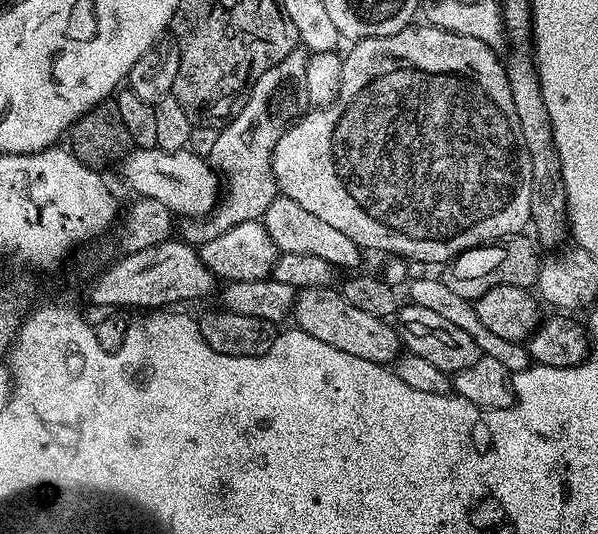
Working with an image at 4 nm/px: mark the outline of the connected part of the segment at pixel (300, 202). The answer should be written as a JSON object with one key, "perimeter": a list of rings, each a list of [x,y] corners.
{"perimeter":[[[411,26],[411,27],[409,27],[409,28],[405,28],[405,29],[404,29],[404,30],[400,30],[400,31],[399,31],[399,32],[397,32],[397,33],[396,33],[396,34],[388,34],[388,35],[387,35],[387,36],[381,36],[381,37],[380,37],[380,38],[368,38],[368,39],[367,39],[367,40],[360,40],[360,41],[357,41],[357,43],[355,43],[355,44],[354,44],[354,45],[353,45],[353,47],[351,47],[351,48],[354,48],[354,49],[352,49],[352,50],[351,50],[351,52],[350,52],[350,53],[348,53],[348,54],[347,54],[347,53],[345,53],[345,56],[344,56],[344,59],[343,59],[343,62],[342,62],[342,73],[341,73],[341,74],[340,74],[340,90],[339,90],[339,91],[338,91],[338,93],[337,93],[337,94],[336,94],[336,98],[335,98],[335,99],[334,99],[334,100],[333,100],[333,102],[331,102],[331,104],[328,104],[328,105],[325,105],[325,107],[322,107],[322,106],[318,106],[318,107],[315,107],[315,108],[314,108],[314,109],[313,109],[313,110],[310,110],[310,111],[307,111],[307,113],[306,113],[306,115],[305,115],[305,116],[303,116],[303,117],[302,117],[302,119],[301,119],[301,120],[297,120],[297,121],[296,121],[296,122],[295,122],[295,124],[294,124],[294,125],[293,125],[293,126],[291,126],[291,127],[290,127],[290,129],[289,129],[289,130],[288,130],[288,131],[286,131],[286,133],[285,133],[285,134],[284,134],[284,138],[280,138],[280,142],[276,142],[276,146],[275,146],[275,147],[274,147],[274,157],[273,157],[273,158],[272,158],[272,166],[271,166],[271,167],[270,167],[270,169],[271,169],[271,171],[273,171],[273,172],[274,172],[274,181],[276,181],[276,182],[277,182],[277,184],[278,184],[278,191],[279,191],[279,193],[281,193],[281,195],[283,195],[283,196],[287,196],[287,197],[288,197],[288,198],[290,198],[290,199],[291,199],[291,200],[292,200],[292,202],[296,202],[296,206],[302,206],[302,207],[303,207],[303,208],[304,208],[304,210],[308,210],[308,214],[316,214],[316,218],[320,218],[320,222],[328,222],[328,226],[333,226],[333,228],[335,228],[335,230],[340,230],[340,231],[341,231],[341,233],[343,233],[343,234],[348,234],[348,238],[352,238],[352,242],[356,242],[356,243],[357,243],[357,244],[358,244],[358,246],[359,246],[359,249],[362,249],[362,250],[367,250],[367,249],[366,249],[366,248],[375,248],[375,250],[376,250],[376,251],[378,251],[378,252],[390,252],[390,253],[386,253],[386,254],[393,254],[393,255],[394,255],[394,256],[395,256],[395,257],[398,257],[398,258],[405,258],[405,259],[406,259],[406,260],[407,260],[407,261],[410,261],[410,262],[413,262],[413,260],[423,260],[423,262],[424,262],[424,263],[426,263],[426,264],[442,264],[442,263],[444,263],[444,264],[443,264],[443,265],[445,265],[445,264],[446,264],[446,263],[447,263],[447,262],[450,262],[450,261],[453,261],[453,259],[454,259],[454,257],[455,257],[455,256],[458,256],[458,255],[460,255],[460,253],[462,253],[462,252],[467,252],[467,251],[468,251],[468,250],[469,250],[469,248],[478,248],[478,247],[479,247],[479,246],[480,246],[480,245],[482,245],[482,244],[488,244],[488,243],[491,243],[491,242],[497,242],[497,241],[499,241],[499,240],[505,240],[505,239],[507,239],[507,238],[509,238],[509,237],[511,237],[511,236],[516,236],[516,235],[519,235],[519,234],[522,234],[522,233],[525,233],[525,232],[526,232],[526,231],[527,231],[527,228],[528,228],[528,225],[529,225],[529,224],[530,224],[530,223],[531,223],[531,220],[532,220],[532,217],[531,217],[531,215],[530,215],[530,207],[531,207],[531,206],[532,206],[532,198],[533,198],[533,197],[534,197],[534,183],[533,183],[533,182],[532,182],[532,158],[531,158],[531,157],[530,157],[530,155],[529,155],[529,154],[528,154],[528,146],[524,146],[524,134],[523,134],[523,132],[522,132],[522,131],[521,131],[521,130],[520,130],[520,118],[516,118],[516,106],[515,106],[515,105],[514,105],[514,103],[513,103],[513,102],[512,102],[512,90],[511,90],[511,89],[510,89],[510,87],[509,87],[509,86],[508,86],[508,78],[507,78],[507,77],[506,77],[506,66],[505,66],[505,63],[503,63],[503,61],[502,61],[502,60],[501,60],[501,59],[499,59],[499,60],[497,60],[497,58],[496,58],[496,57],[494,57],[494,55],[496,55],[496,52],[495,52],[495,49],[492,49],[492,48],[489,48],[489,47],[488,47],[488,45],[486,45],[486,44],[485,44],[485,43],[484,43],[484,42],[480,42],[480,40],[479,40],[479,39],[478,39],[478,38],[468,38],[468,37],[467,37],[467,36],[461,36],[461,35],[460,35],[460,34],[456,34],[456,33],[455,33],[455,32],[444,32],[444,31],[442,31],[442,29],[441,29],[441,28],[436,28],[436,27],[433,27],[433,26],[425,26],[425,27],[426,27],[426,28],[417,28],[417,26]]]}

